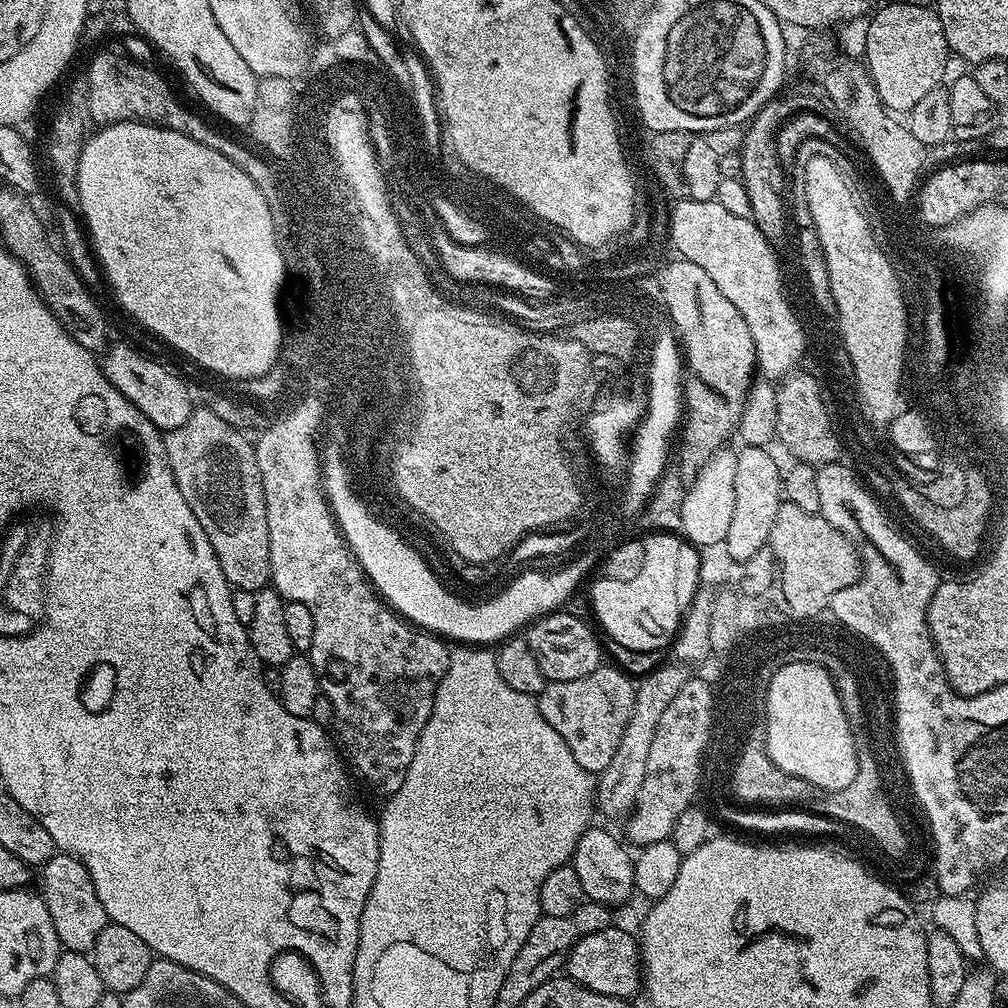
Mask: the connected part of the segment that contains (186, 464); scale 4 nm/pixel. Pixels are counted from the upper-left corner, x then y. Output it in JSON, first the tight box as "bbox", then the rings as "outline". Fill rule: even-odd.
{"bbox":[164,406,272,593],"outline":[[[202,406],[193,410],[182,426],[164,436],[164,449],[174,482],[178,482],[182,498],[186,498],[186,506],[194,510],[198,526],[206,530],[206,538],[210,538],[210,546],[214,546],[214,554],[218,554],[218,566],[222,566],[222,574],[226,574],[233,589],[258,593],[269,587],[272,578],[270,530],[266,522],[266,498],[262,490],[262,474],[256,461],[256,449],[253,441],[243,435],[248,437],[241,429],[223,421],[208,406]]]}

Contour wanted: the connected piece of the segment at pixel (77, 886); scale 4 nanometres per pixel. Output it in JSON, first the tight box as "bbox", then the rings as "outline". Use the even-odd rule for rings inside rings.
{"bbox":[42,854,110,953],"outline":[[[56,854],[42,868],[42,873],[42,895],[50,910],[50,918],[54,918],[54,930],[61,945],[69,952],[91,953],[98,934],[102,934],[102,930],[110,921],[106,910],[102,910],[102,902],[98,902],[98,894],[94,890],[94,882],[86,866],[73,856]]]}

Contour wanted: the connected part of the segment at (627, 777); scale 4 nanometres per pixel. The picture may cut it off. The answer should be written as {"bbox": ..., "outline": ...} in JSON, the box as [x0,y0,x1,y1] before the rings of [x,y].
{"bbox":[596,662,690,819],"outline":[[[668,662],[639,679],[630,722],[623,731],[622,739],[618,742],[618,748],[610,758],[606,770],[597,777],[596,804],[600,814],[603,813],[608,818],[623,819],[635,808],[642,782],[645,781],[646,763],[649,762],[654,730],[657,729],[657,724],[666,708],[670,706],[670,702],[674,700],[678,691],[682,690],[682,686],[689,678],[690,674],[685,665]]]}

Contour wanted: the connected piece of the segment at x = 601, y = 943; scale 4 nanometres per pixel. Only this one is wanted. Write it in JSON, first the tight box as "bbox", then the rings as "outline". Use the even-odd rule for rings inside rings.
{"bbox":[566,926,642,1000],"outline":[[[619,926],[598,930],[598,934],[586,934],[586,938],[582,938],[568,951],[566,976],[575,984],[581,984],[583,988],[598,994],[617,996],[620,1000],[632,998],[642,988],[642,961],[637,937]]]}

